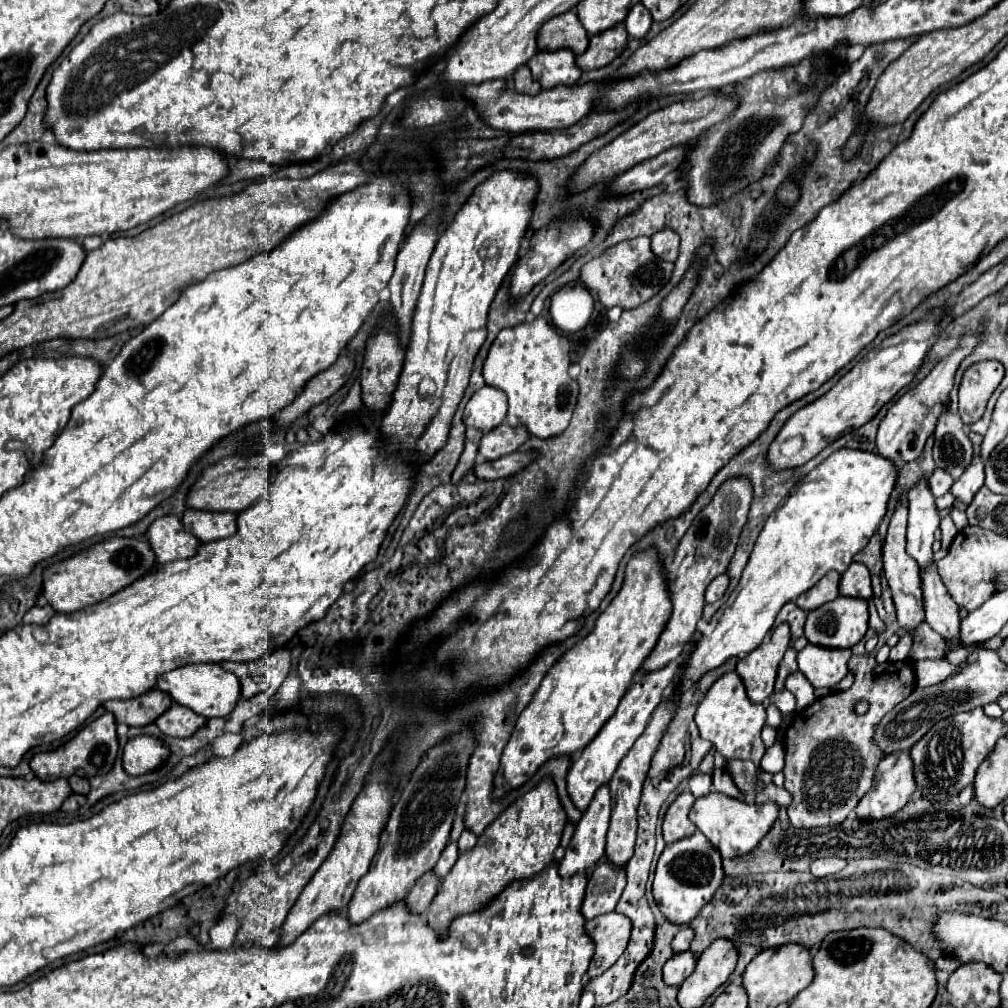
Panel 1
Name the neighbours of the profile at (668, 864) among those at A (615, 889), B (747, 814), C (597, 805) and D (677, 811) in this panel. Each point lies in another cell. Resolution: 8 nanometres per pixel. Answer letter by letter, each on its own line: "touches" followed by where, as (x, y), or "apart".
A: apart
B: touches (710, 842)
C: apart
D: touches (682, 839)

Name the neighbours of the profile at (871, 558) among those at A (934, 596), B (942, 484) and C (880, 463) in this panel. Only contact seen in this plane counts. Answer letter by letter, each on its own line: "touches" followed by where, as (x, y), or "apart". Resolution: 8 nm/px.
A: apart
B: apart
C: touches (864, 547)

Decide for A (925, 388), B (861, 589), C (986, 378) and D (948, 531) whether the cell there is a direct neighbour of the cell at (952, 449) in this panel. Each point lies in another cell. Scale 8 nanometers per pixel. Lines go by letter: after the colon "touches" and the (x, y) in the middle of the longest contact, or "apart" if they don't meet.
A: touches (938, 420)
B: apart
C: touches (961, 419)
D: apart

